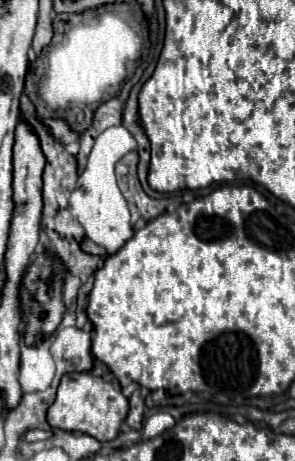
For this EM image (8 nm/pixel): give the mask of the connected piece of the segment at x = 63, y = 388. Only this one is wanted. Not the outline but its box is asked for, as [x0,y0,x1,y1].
[47,373,127,443]

